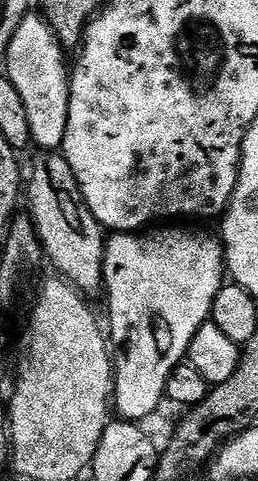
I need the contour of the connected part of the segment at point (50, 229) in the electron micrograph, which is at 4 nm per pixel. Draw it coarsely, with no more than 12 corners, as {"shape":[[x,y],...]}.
{"shape":[[62,153],[25,182],[46,261],[91,296],[105,231]]}

